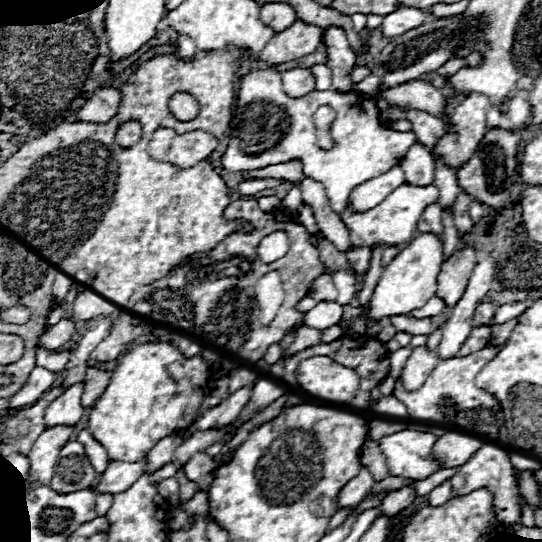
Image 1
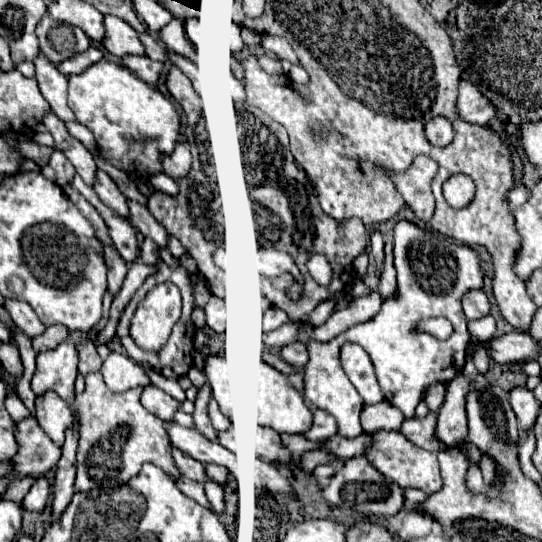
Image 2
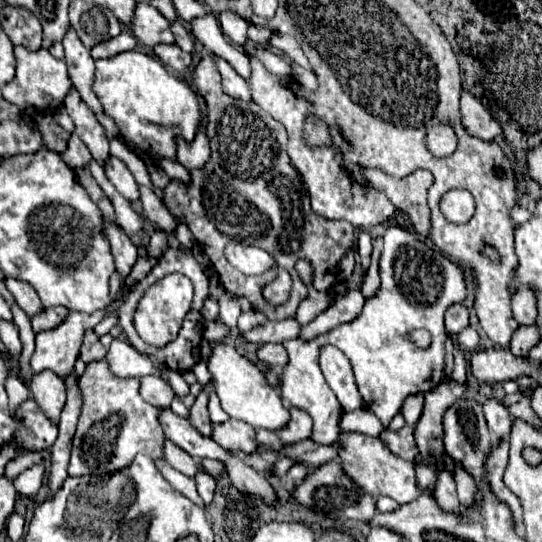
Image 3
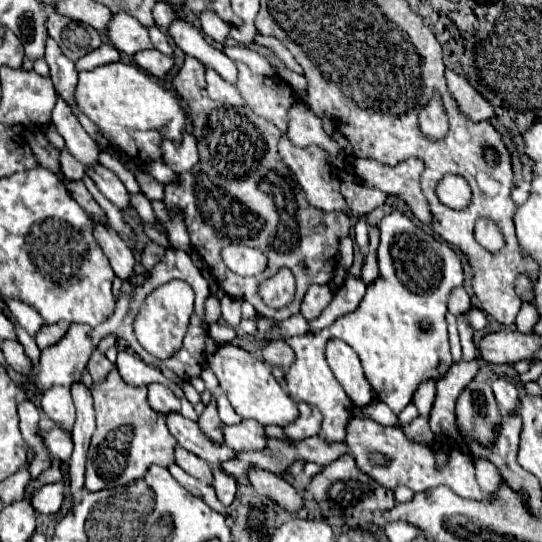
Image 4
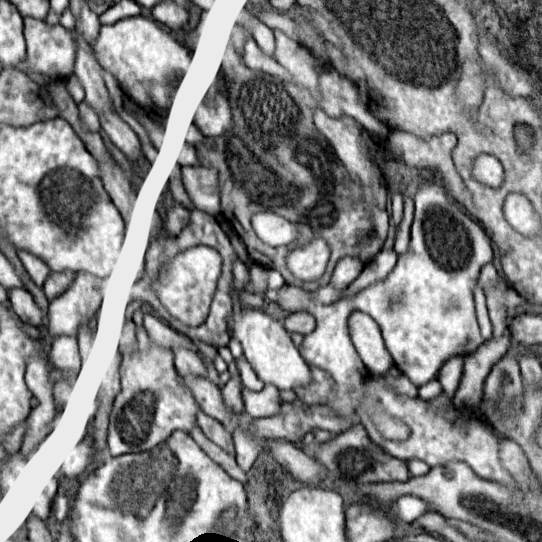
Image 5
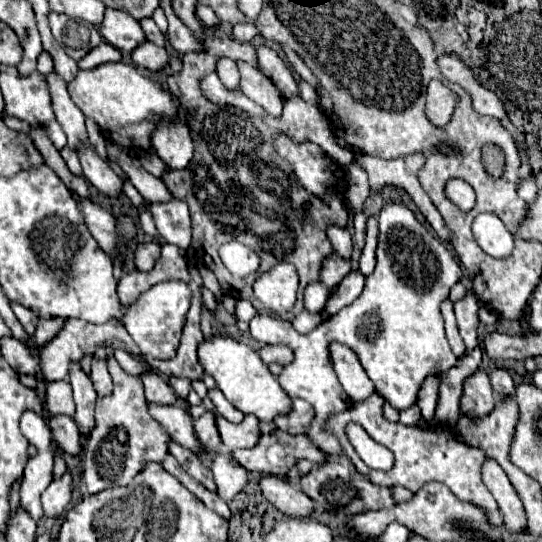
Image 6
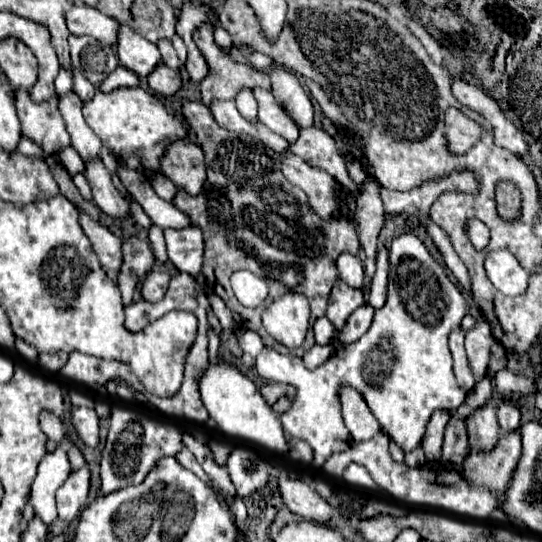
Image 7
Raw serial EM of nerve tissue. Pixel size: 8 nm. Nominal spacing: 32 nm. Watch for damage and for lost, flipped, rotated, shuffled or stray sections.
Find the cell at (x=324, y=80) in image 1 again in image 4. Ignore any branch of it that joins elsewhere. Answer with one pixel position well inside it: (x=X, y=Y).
(x=478, y=320)

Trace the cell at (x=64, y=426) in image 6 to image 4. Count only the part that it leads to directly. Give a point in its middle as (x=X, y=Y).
(x=60, y=446)

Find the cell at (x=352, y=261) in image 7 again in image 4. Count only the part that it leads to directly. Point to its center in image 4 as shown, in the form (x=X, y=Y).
(x=346, y=256)

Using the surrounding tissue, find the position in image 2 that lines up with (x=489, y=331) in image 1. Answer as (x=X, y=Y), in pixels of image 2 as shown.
(x=196, y=478)

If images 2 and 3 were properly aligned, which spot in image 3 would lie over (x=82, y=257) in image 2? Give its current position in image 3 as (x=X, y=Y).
(x=90, y=243)

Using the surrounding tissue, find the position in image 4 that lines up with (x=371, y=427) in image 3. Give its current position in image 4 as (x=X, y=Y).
(x=383, y=419)

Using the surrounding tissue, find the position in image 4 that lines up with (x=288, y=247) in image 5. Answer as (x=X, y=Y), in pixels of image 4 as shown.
(x=256, y=276)

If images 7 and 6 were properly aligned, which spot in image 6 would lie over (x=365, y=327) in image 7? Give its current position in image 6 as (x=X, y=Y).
(x=356, y=291)

